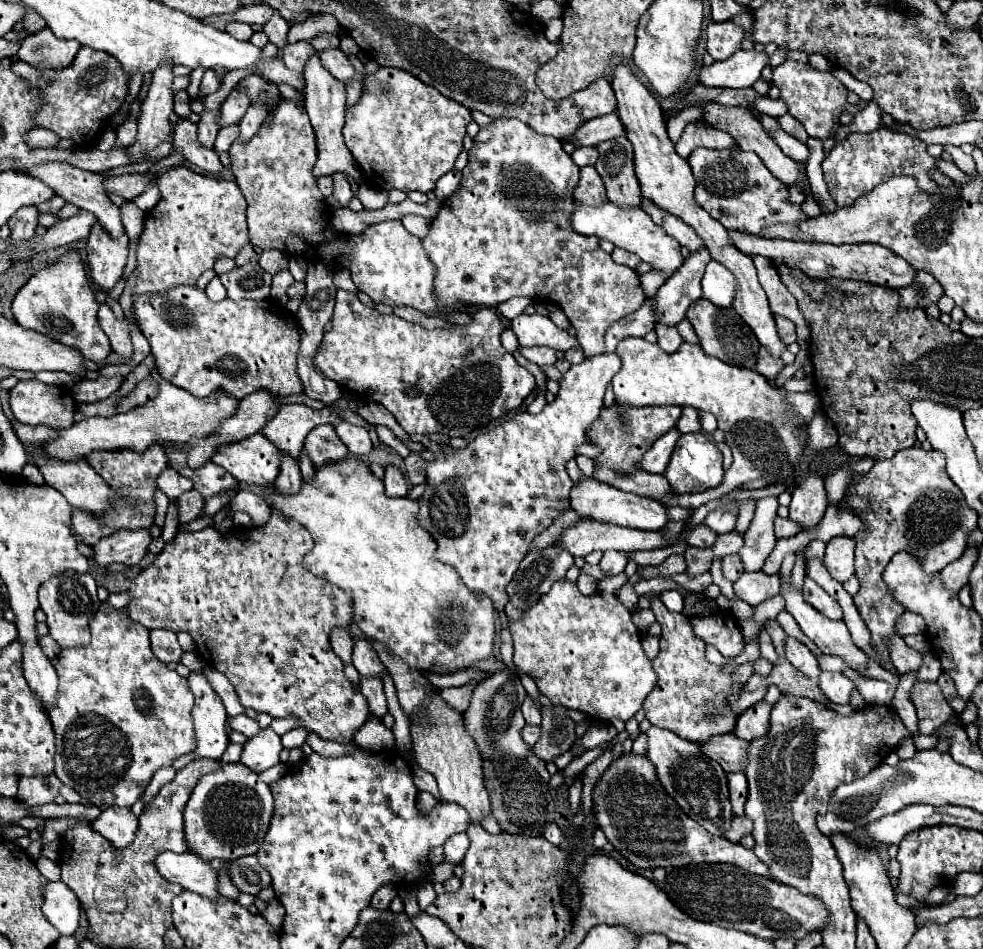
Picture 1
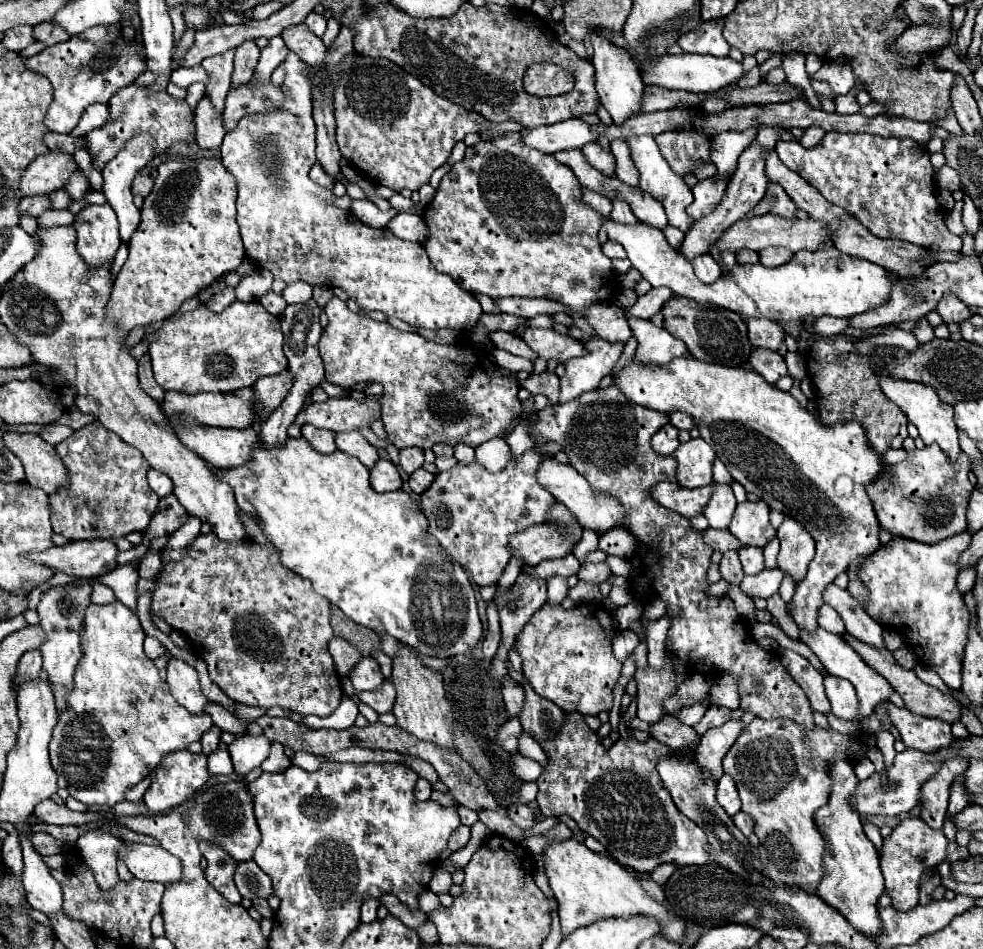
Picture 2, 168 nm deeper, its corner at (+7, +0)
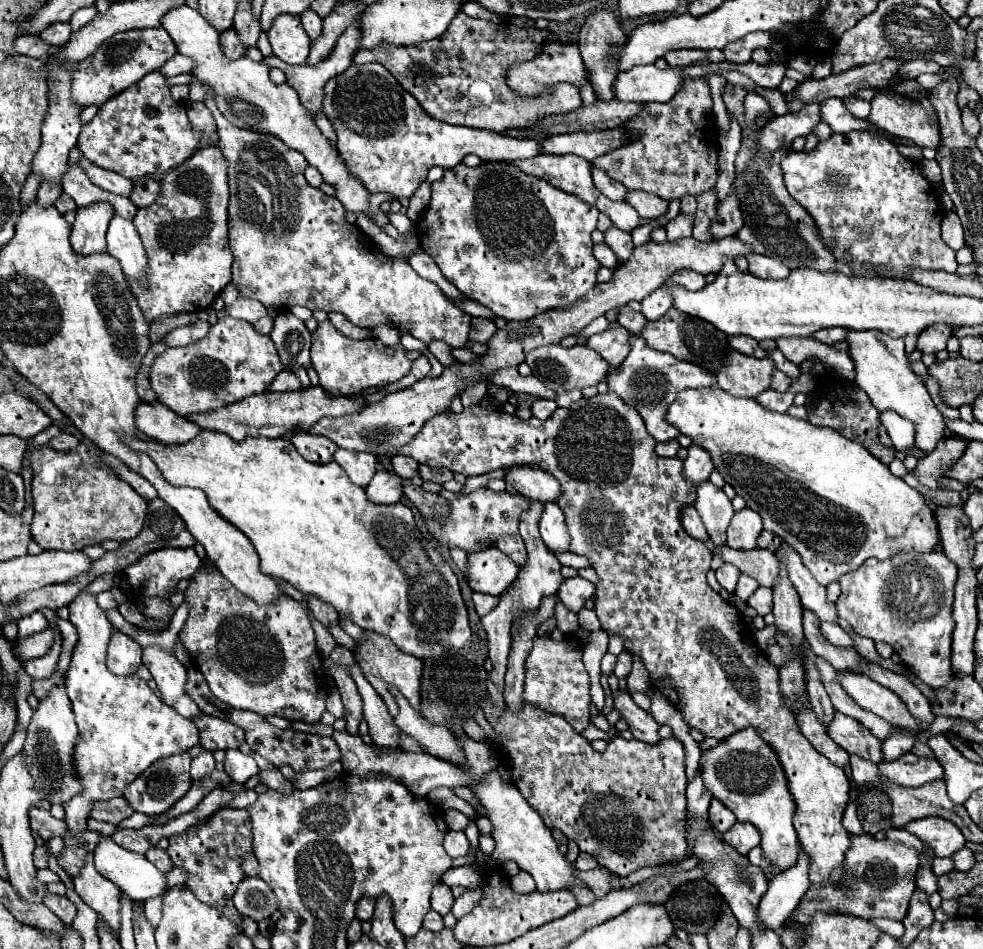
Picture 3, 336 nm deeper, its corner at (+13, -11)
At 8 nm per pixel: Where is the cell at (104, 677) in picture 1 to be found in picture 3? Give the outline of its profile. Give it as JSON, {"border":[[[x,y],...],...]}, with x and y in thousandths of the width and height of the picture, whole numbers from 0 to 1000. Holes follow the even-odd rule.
{"border":[[[81,624],[81,628],[77,628],[69,636],[69,643],[71,643],[71,655],[79,662],[79,668],[81,668],[81,674],[79,674],[75,689],[73,689],[71,704],[67,708],[67,731],[73,740],[73,750],[77,754],[77,763],[79,763],[79,771],[81,771],[75,799],[77,799],[79,820],[85,826],[85,835],[75,839],[65,849],[65,854],[67,854],[65,866],[69,870],[69,877],[65,879],[65,896],[59,902],[59,913],[71,925],[77,925],[81,921],[81,917],[87,908],[85,904],[90,900],[90,896],[79,891],[79,881],[87,877],[87,862],[90,862],[90,856],[94,854],[94,847],[98,843],[112,843],[112,841],[124,839],[126,830],[132,824],[136,824],[157,801],[189,792],[191,788],[199,786],[203,780],[201,780],[201,767],[197,765],[197,761],[183,754],[177,746],[169,744],[151,725],[151,721],[144,714],[140,714],[140,712],[132,712],[132,714],[130,712],[118,712],[118,710],[110,708],[110,704],[108,704],[108,681],[110,681],[110,674],[112,674],[114,658],[110,655],[106,643],[102,643],[102,639],[98,636],[98,628],[94,628],[90,624]]]}

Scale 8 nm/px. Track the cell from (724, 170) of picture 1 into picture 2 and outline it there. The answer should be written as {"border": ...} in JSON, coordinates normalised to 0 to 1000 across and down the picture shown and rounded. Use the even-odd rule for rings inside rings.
{"border":[[[737,184],[734,189],[720,187],[716,191],[710,191],[704,199],[706,212],[698,220],[698,224],[702,224],[702,229],[706,229],[706,231],[714,231],[714,229],[722,227],[726,222],[726,218],[734,212],[739,197],[741,197],[741,184]]]}

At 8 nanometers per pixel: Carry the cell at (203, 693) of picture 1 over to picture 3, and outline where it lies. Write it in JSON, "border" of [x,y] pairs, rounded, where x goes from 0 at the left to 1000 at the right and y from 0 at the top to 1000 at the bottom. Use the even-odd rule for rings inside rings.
{"border":[[[149,681],[144,685],[144,700],[153,704],[161,727],[167,731],[169,740],[175,742],[179,733],[187,731],[189,704],[179,695],[179,691],[163,681]]]}

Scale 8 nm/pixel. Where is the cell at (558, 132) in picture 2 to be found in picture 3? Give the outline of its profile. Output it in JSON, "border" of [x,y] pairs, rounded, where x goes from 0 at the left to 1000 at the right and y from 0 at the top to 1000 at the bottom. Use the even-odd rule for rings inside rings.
{"border":[[[358,67],[352,76],[344,78],[342,82],[336,82],[330,91],[330,105],[328,105],[328,118],[338,129],[342,137],[342,156],[346,164],[350,166],[354,179],[358,185],[364,185],[364,190],[370,192],[370,196],[380,202],[393,202],[401,209],[417,209],[423,198],[433,190],[433,183],[439,175],[448,177],[460,177],[470,171],[474,162],[484,162],[492,171],[498,169],[535,169],[547,162],[547,150],[543,145],[539,148],[525,148],[517,145],[505,139],[494,139],[486,135],[472,135],[472,133],[460,133],[460,131],[448,131],[446,126],[439,126],[425,110],[423,105],[411,97],[411,93],[405,89],[405,84],[395,78],[395,74],[389,67]]]}

